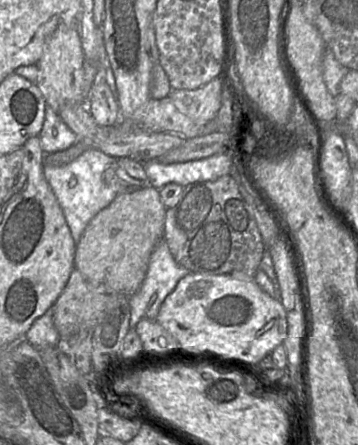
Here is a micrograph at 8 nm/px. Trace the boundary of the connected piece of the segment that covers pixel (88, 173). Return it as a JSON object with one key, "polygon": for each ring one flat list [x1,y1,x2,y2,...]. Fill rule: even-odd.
{"polygon":[[88,149,64,166,43,165,44,177,62,208,76,245,92,218,106,208,119,194,142,188,120,183,117,177,112,183,105,184,102,181,102,175,112,165,116,168,117,160,97,149]]}

